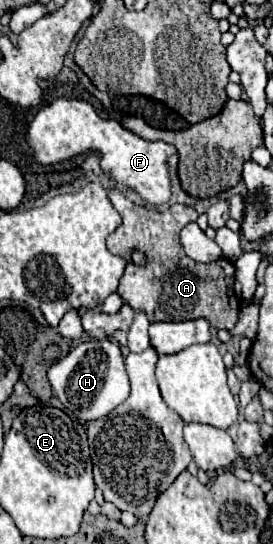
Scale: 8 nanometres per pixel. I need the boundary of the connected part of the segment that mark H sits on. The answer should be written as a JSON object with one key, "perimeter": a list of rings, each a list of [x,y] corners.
{"perimeter":[[[88,341],[74,347],[66,357],[54,363],[48,369],[48,381],[52,385],[54,395],[62,401],[66,415],[88,425],[90,421],[102,419],[120,403],[124,403],[130,395],[128,375],[124,371],[124,359],[118,343],[112,341]]]}

